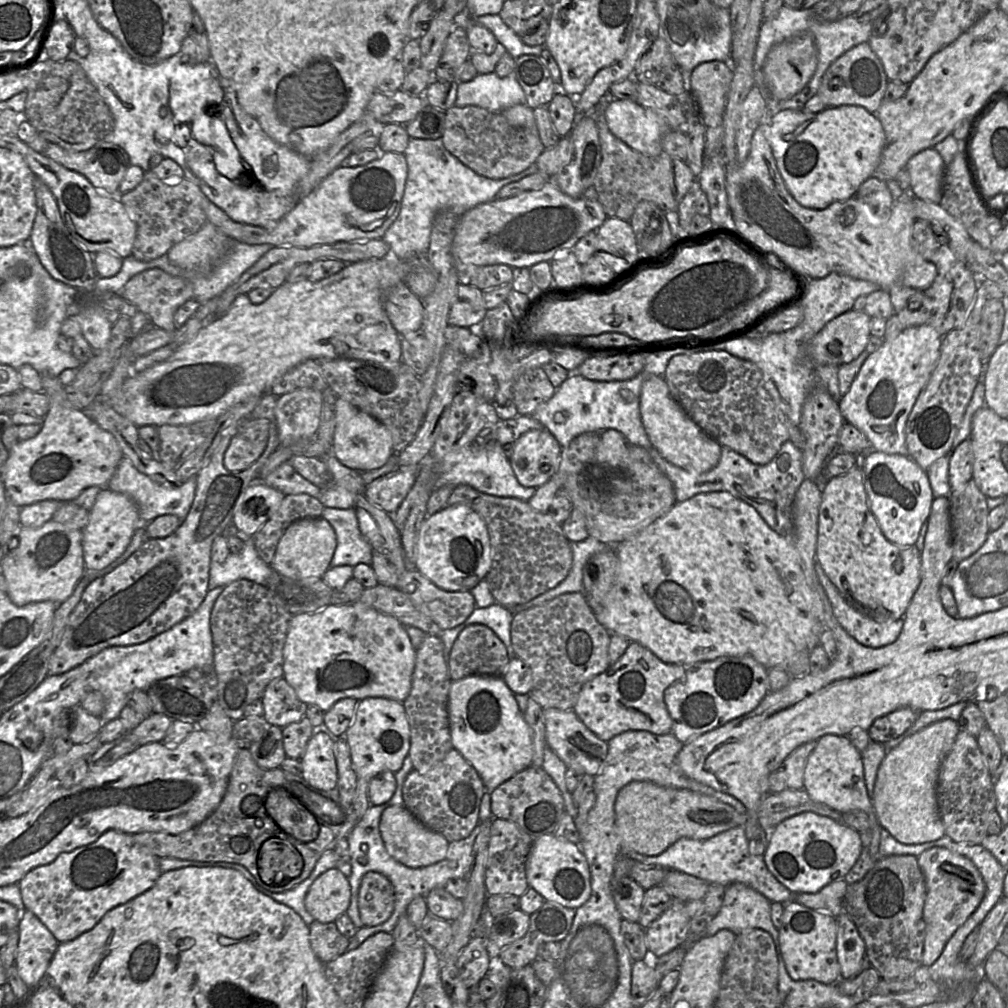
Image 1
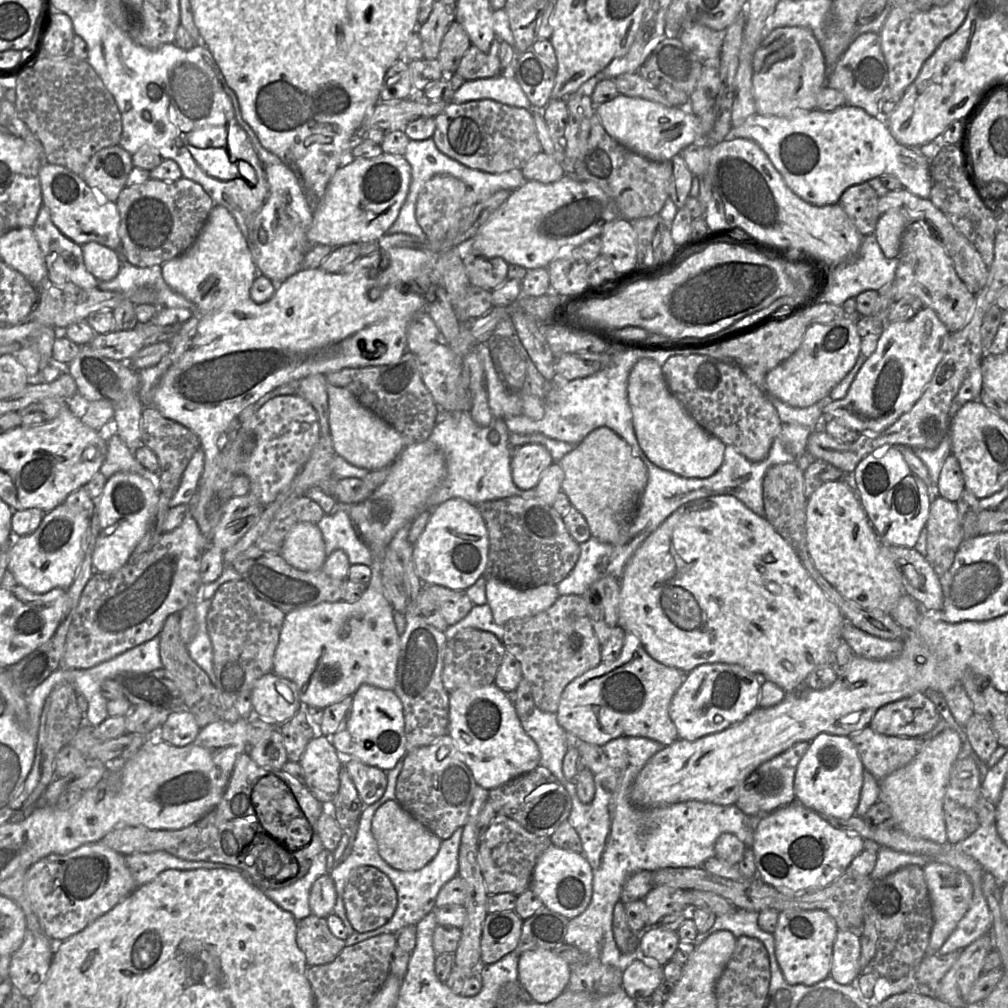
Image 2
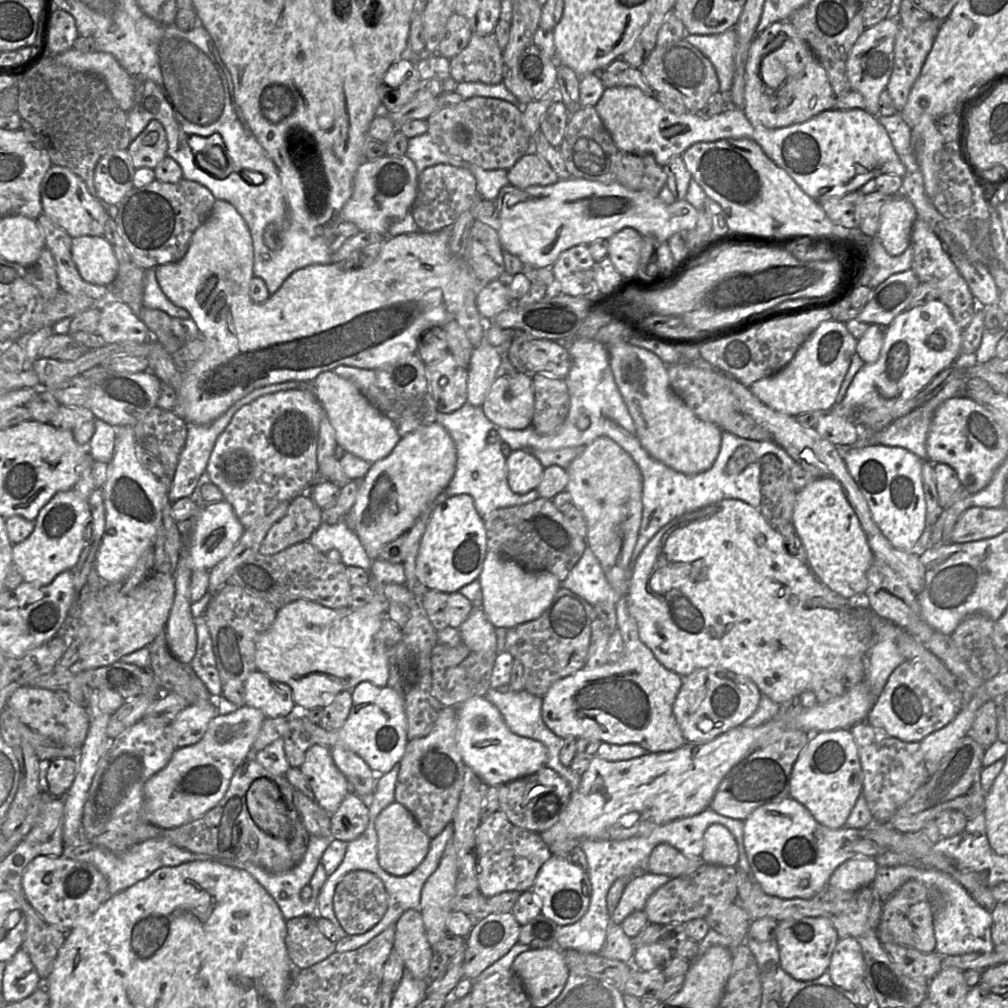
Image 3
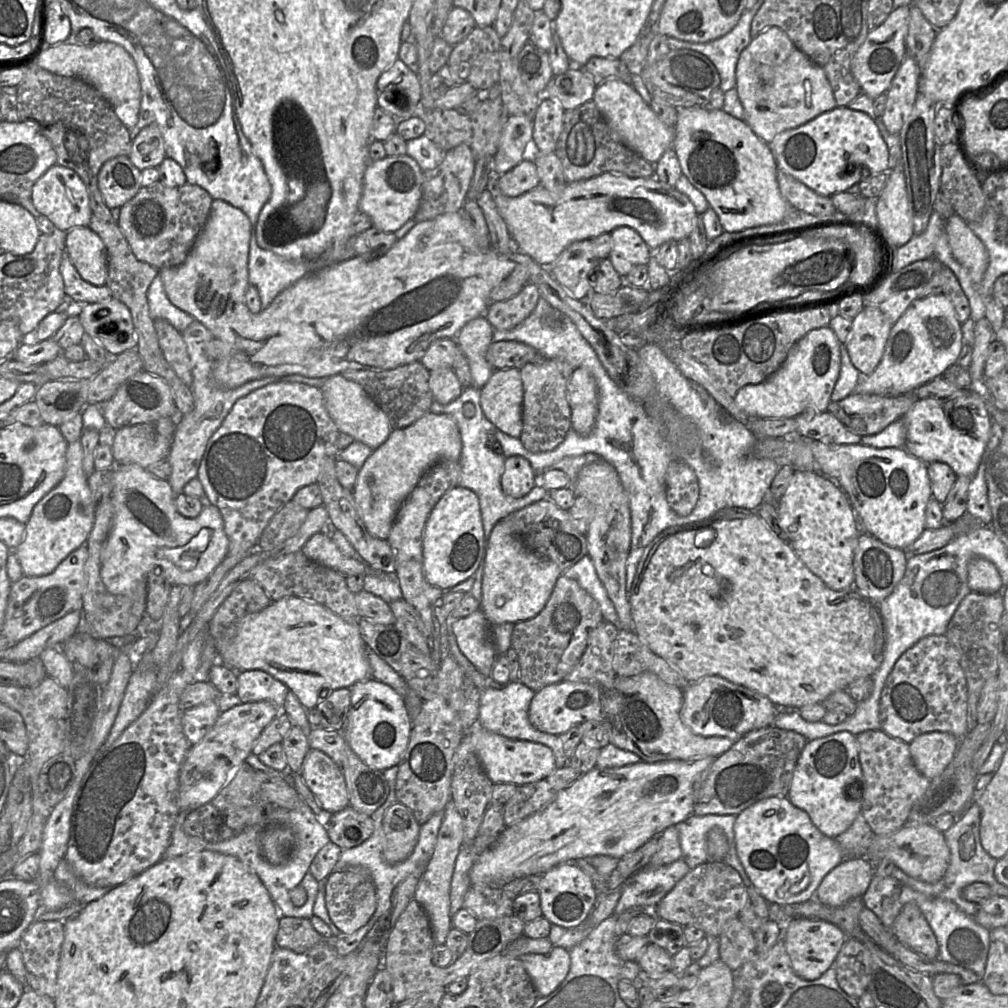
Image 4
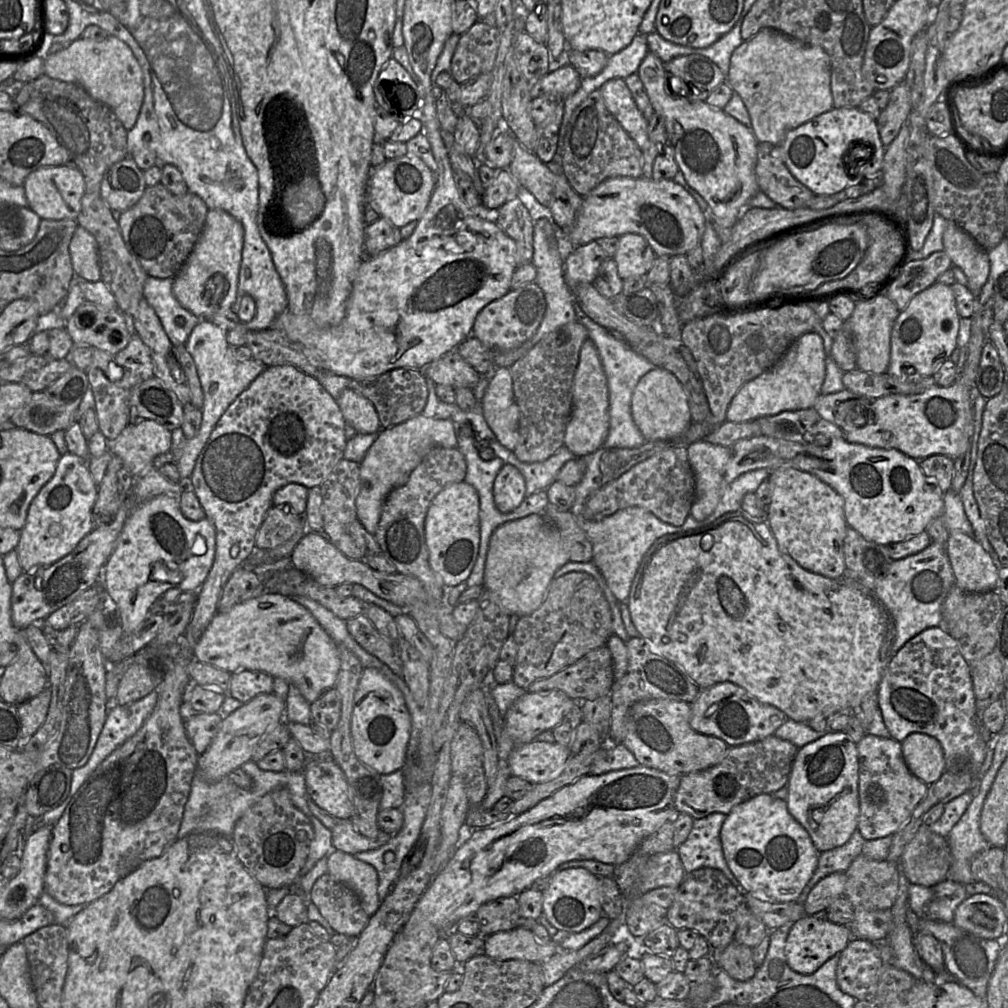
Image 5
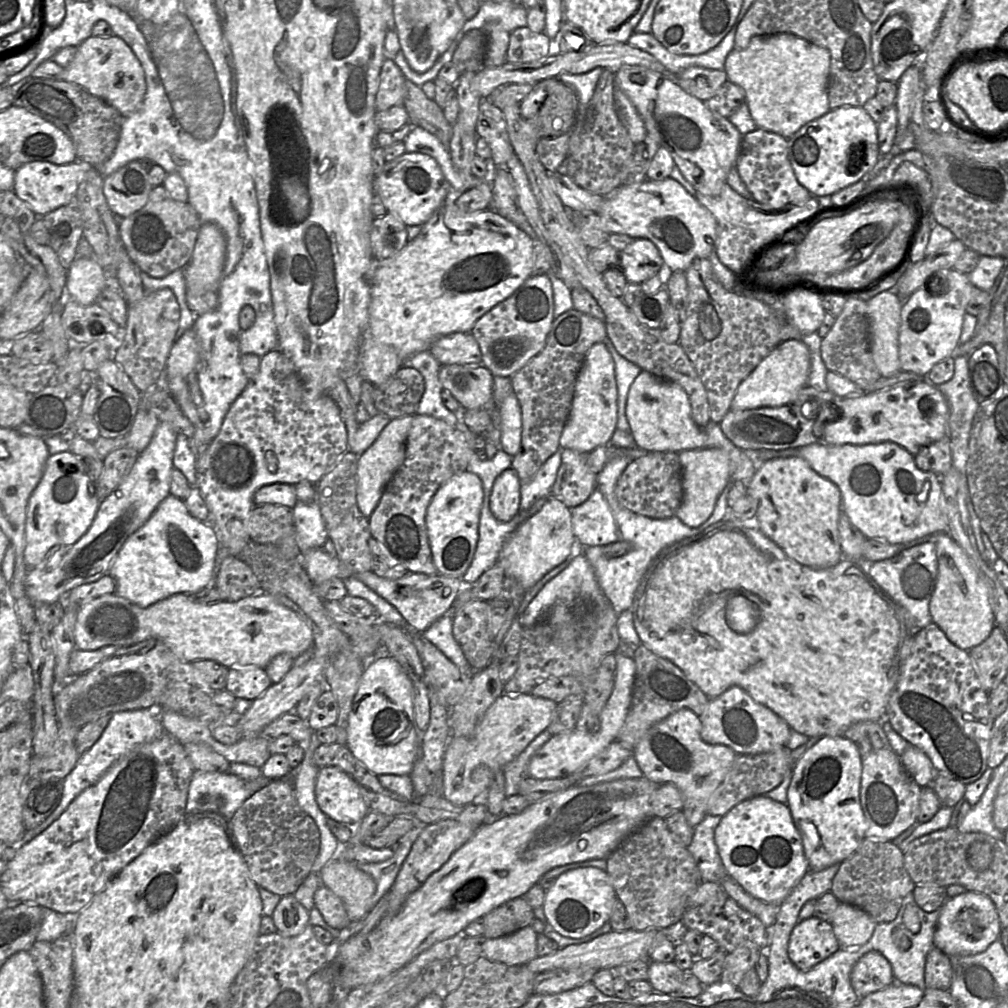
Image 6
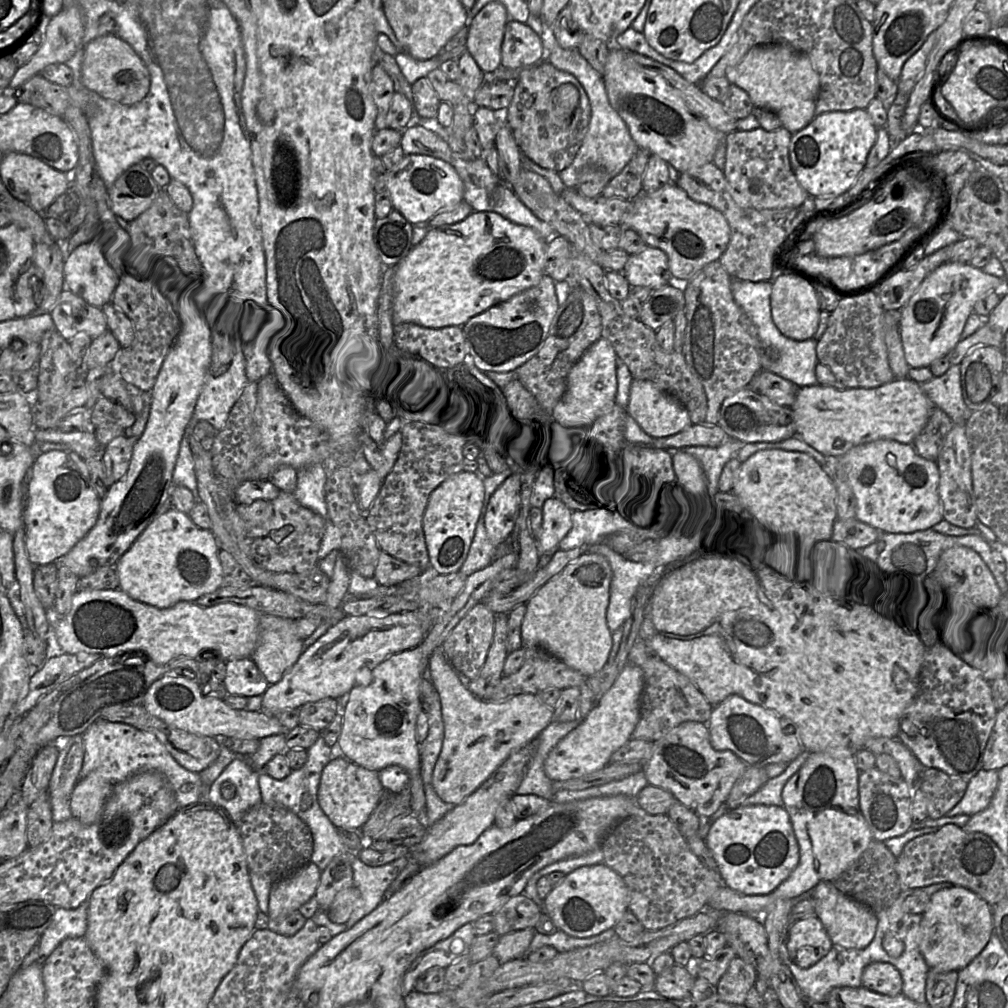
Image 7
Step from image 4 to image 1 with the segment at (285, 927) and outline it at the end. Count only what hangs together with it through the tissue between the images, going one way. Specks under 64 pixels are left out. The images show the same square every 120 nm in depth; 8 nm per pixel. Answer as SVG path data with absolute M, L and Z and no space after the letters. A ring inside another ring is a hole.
M314 920L309 925L310 946L323 964L345 953L349 940L339 932L335 922L322 923Z

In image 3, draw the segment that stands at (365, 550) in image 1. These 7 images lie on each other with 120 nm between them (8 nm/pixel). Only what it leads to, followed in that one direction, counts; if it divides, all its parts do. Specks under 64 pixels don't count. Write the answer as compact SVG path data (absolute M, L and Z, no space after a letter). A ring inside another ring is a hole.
M339 519L334 525L321 522L308 541L323 554L331 549L338 550L341 554L341 563L346 567L370 570L373 561L366 554L356 533L344 519Z

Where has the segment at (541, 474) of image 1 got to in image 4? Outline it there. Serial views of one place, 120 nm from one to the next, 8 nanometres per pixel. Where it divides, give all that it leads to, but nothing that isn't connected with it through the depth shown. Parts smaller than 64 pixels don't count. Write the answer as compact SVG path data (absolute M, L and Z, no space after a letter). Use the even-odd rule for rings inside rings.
M518 455L506 458L501 476L501 487L505 495L521 498L536 484L538 484L538 478L527 459Z

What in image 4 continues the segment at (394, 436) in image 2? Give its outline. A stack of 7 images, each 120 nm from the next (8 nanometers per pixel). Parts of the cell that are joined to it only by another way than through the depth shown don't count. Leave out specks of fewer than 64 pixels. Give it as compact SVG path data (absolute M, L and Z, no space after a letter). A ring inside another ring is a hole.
M336 374L327 377L320 389L326 410L340 433L350 435L354 441L361 442L372 450L377 449L387 440L392 431L388 417L359 384Z

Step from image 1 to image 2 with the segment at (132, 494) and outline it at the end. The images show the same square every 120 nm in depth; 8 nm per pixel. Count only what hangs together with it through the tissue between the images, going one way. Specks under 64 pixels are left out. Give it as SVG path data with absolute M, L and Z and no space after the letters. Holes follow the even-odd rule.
M112 434L106 442L107 454L100 467L100 472L106 479L117 472L131 472L155 481L158 488L158 474L154 474L145 469L117 434ZM199 447L193 454L185 471L182 474L173 497L169 501L169 507L177 505L189 505L195 499L199 480L204 470L205 458L202 447Z

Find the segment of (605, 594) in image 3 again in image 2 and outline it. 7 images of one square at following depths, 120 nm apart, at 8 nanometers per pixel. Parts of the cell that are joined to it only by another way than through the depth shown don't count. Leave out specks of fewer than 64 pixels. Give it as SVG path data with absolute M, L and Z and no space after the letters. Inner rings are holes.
M590 537L580 545L580 554L574 568L557 584L559 596L582 596L586 589L598 579L612 576L620 579L630 560L633 539L624 544L611 545Z

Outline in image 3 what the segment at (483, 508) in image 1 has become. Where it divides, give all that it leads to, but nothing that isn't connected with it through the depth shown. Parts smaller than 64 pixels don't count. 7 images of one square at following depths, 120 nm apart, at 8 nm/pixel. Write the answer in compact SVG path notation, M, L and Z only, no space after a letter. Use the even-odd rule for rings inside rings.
M537 498L529 503L495 509L481 517L486 530L487 551L515 561L530 571L547 571L560 582L581 558L587 542L580 537L552 501Z

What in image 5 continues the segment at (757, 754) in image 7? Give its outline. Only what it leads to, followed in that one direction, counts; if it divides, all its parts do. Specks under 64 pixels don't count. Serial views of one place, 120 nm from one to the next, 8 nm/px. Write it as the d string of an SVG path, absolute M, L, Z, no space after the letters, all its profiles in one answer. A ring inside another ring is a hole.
M721 682L701 689L690 706L691 728L700 734L717 737L729 747L755 742L773 735L788 718L780 709L757 701L744 688L732 682Z

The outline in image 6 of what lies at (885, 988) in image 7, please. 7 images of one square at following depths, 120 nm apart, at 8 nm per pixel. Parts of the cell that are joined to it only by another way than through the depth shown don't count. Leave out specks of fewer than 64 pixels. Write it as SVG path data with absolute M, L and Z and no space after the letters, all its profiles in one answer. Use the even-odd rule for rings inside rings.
M872 950L856 962L850 974L850 982L855 993L862 998L892 985L895 978L887 958Z

